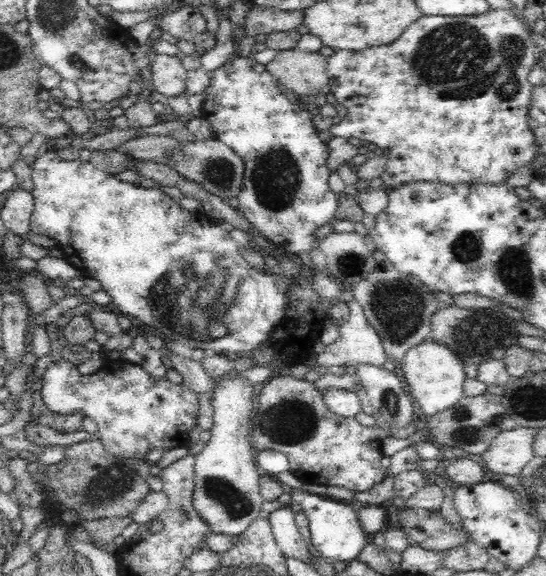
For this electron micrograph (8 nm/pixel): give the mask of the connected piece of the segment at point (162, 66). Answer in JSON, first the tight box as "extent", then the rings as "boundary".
{"extent":[151,53,187,97],"boundary":[[[154,53],[151,60],[151,76],[154,89],[168,97],[178,95],[185,91],[187,69],[182,65],[180,55],[172,56],[167,54]]]}

